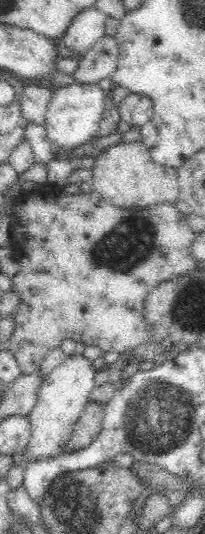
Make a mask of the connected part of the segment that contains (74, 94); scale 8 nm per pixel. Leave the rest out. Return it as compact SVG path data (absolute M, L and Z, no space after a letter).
M99 83L72 84L54 89L46 111L45 130L54 149L74 149L98 134L101 118L104 117L107 93Z

